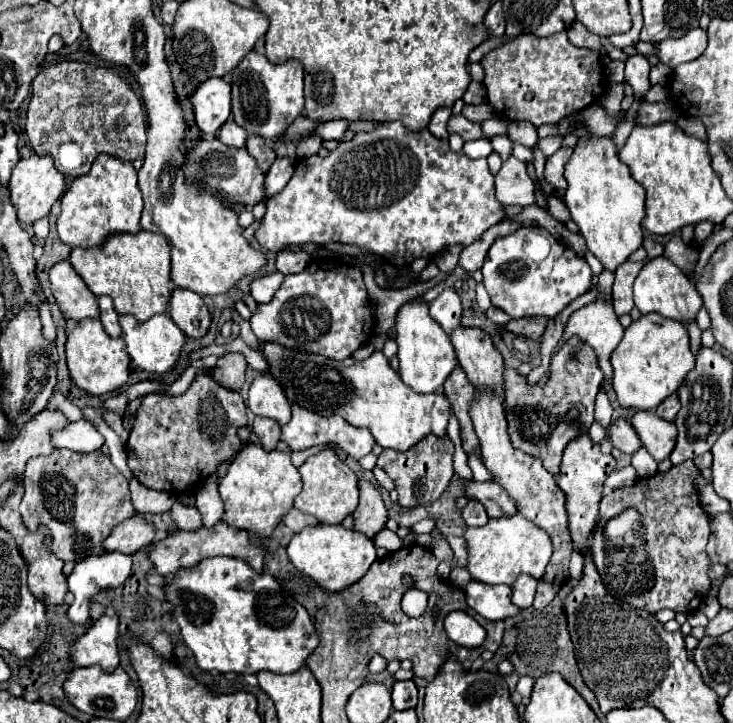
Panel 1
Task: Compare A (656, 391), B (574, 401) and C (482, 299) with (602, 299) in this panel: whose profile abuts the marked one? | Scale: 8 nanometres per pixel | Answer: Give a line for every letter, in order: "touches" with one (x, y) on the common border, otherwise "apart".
A: touches (612, 352)
B: touches (587, 346)
C: apart

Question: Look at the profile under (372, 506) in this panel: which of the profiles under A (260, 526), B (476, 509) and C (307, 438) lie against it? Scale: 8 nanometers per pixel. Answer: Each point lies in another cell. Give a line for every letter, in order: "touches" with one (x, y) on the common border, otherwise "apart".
A: apart
B: apart
C: apart

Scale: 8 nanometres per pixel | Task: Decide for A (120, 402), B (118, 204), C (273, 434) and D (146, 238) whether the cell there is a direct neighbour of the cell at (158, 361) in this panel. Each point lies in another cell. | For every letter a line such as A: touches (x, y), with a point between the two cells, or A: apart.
A: apart
B: apart
C: apart
D: touches (143, 321)

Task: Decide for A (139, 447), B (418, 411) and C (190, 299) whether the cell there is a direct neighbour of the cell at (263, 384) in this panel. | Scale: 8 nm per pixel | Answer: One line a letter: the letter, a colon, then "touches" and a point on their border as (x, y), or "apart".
A: touches (247, 408)
B: touches (281, 386)
C: apart

